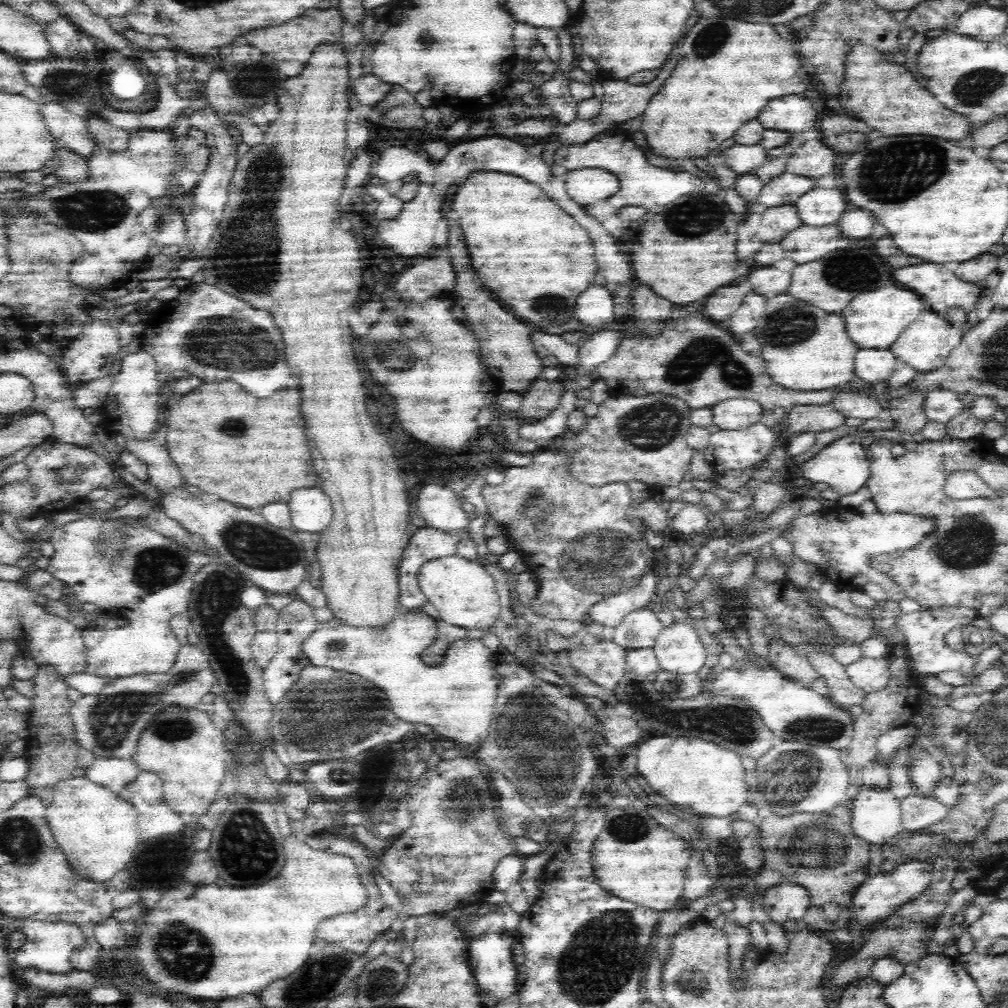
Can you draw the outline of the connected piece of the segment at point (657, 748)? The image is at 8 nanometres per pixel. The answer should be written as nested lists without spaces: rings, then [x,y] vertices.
[[[682,736],[642,740],[637,746],[637,770],[658,796],[676,806],[692,808],[696,814],[724,818],[735,815],[748,802],[749,790],[740,756],[708,740]]]

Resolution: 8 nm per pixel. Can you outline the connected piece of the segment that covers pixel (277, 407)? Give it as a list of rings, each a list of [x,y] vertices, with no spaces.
[[[224,380],[220,384],[216,382],[202,384],[188,396],[182,396],[178,404],[172,408],[172,416],[166,422],[168,424],[166,442],[170,458],[178,466],[184,482],[200,488],[202,492],[216,494],[220,500],[228,500],[236,506],[250,509],[262,508],[272,502],[288,502],[292,490],[312,488],[316,486],[318,480],[312,468],[308,438],[304,434],[304,418],[300,412],[296,412],[298,404],[300,404],[298,390],[258,400],[254,396],[248,396],[248,392],[244,392],[244,388],[240,388],[232,380]]]

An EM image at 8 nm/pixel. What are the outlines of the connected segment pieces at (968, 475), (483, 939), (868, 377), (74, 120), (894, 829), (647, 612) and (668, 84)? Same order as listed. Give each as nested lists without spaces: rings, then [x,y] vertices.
[[[952,471],[945,484],[945,493],[953,499],[992,497],[997,492],[988,488],[974,471]]]
[[[506,931],[494,934],[482,934],[482,936],[466,936],[468,942],[467,960],[472,964],[471,972],[476,974],[477,984],[480,990],[484,990],[486,996],[497,1000],[498,1004],[504,1003],[510,997],[516,995],[517,970],[513,960],[514,934]]]
[[[859,350],[855,356],[855,376],[871,385],[887,381],[894,372],[896,361],[890,350]]]
[[[50,102],[40,106],[41,115],[48,132],[54,137],[56,148],[67,148],[82,158],[90,158],[96,142],[84,122],[86,118],[60,106],[62,105]]]
[[[862,785],[848,805],[853,833],[862,842],[883,845],[903,831],[900,801],[890,789]]]
[[[651,606],[625,616],[614,628],[613,641],[625,649],[653,648],[663,629]]]
[[[722,16],[702,18],[682,40],[680,60],[672,76],[668,76],[660,90],[650,97],[640,116],[640,129],[646,135],[652,151],[669,162],[676,159],[692,160],[694,157],[706,158],[724,140],[732,138],[742,124],[760,116],[770,100],[788,94],[804,97],[807,85],[816,73],[809,70],[796,54],[792,44],[776,34],[774,25],[754,24]]]

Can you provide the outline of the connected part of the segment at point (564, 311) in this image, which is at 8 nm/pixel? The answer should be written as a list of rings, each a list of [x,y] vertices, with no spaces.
[[[478,170],[454,190],[453,206],[459,215],[457,222],[464,232],[469,257],[480,282],[510,308],[510,313],[534,324],[534,328],[542,332],[552,334],[554,328],[568,324],[574,316],[578,296],[593,284],[596,276],[595,248],[586,229],[546,196],[539,185],[524,180],[524,177]]]

